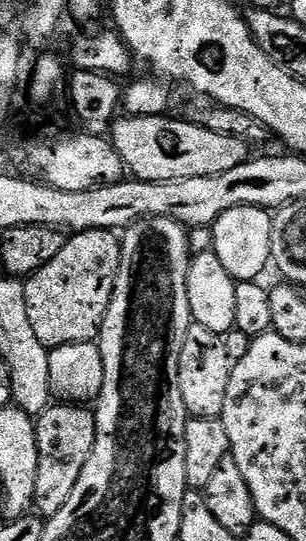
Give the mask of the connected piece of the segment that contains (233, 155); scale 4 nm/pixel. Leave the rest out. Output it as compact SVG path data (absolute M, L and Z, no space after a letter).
M171 114L127 116L116 119L109 139L114 144L115 153L122 160L124 169L134 179L149 182L225 174L225 170L233 170L233 166L241 166L249 159L249 145L246 140L233 138L229 134L217 134L190 119L187 120L174 120Z

